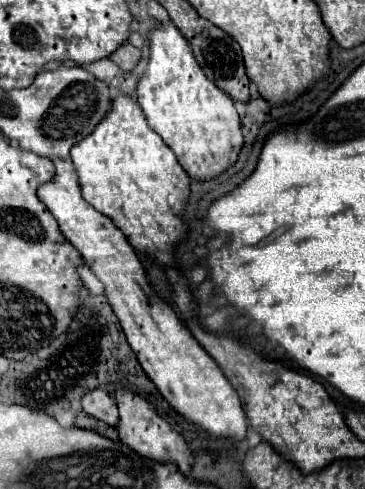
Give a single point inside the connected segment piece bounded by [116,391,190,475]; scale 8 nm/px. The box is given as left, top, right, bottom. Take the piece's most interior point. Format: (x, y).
(140, 428)

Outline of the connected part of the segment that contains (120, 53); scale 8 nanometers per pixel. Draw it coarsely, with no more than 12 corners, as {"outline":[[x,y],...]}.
{"outline":[[122,43],[108,59],[122,71],[134,69],[140,49]]}

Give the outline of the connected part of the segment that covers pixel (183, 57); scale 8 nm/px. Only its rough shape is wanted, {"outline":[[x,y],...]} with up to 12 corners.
{"outline":[[170,21],[136,95],[192,179],[244,143],[234,101]]}

